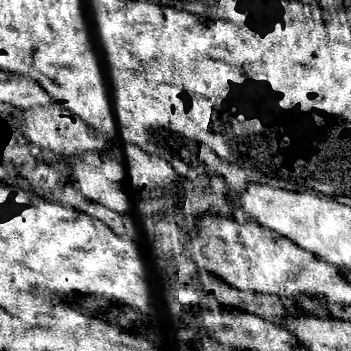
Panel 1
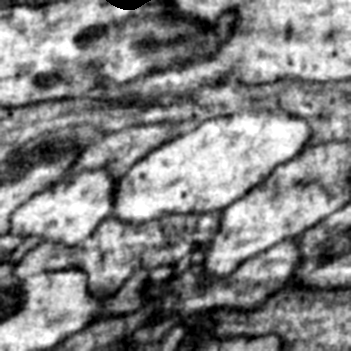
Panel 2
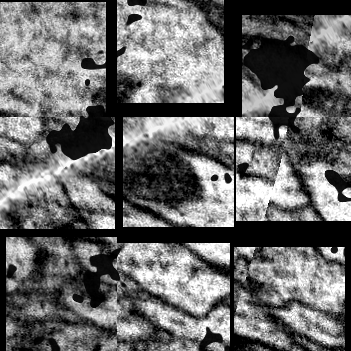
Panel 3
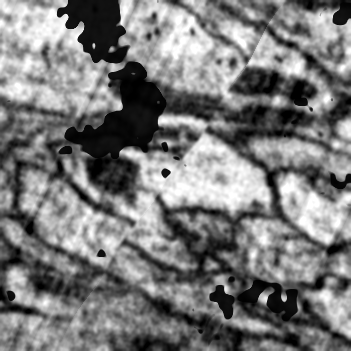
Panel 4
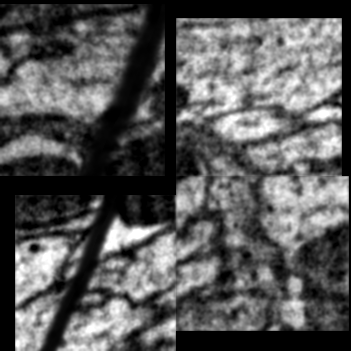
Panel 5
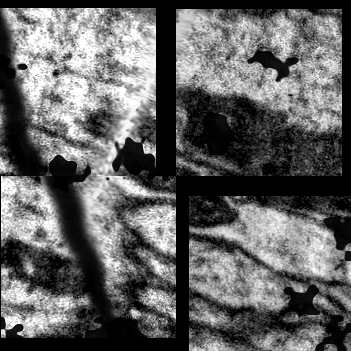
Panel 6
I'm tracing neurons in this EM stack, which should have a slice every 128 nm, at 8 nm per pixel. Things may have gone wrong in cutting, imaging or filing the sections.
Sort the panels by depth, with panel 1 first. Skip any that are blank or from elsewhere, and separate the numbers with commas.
1, 6, 5, 3, 4, 2

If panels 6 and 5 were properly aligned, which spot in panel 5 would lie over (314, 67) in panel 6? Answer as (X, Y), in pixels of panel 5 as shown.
(28, 77)

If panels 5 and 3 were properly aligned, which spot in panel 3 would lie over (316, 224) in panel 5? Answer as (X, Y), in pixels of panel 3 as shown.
(24, 266)

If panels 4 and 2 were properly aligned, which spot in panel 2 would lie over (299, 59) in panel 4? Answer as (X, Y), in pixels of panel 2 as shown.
(62, 74)

